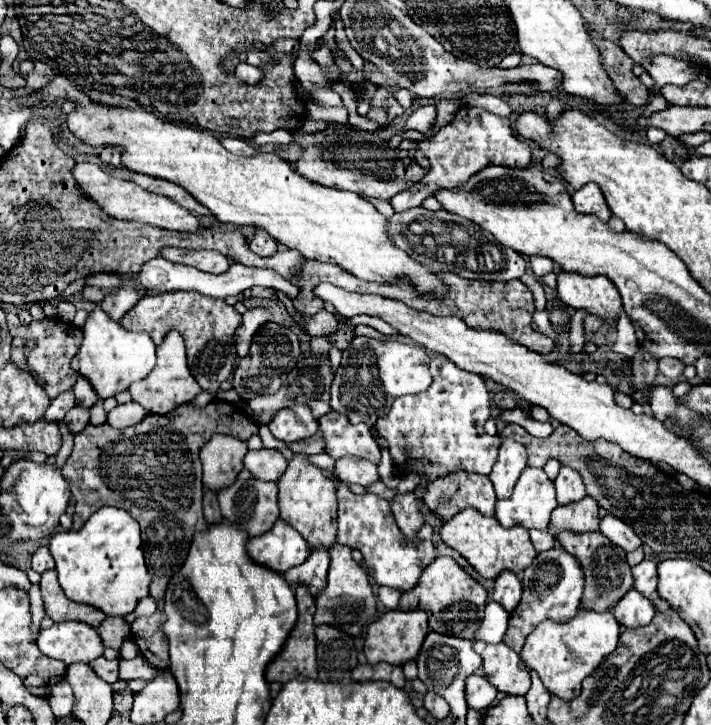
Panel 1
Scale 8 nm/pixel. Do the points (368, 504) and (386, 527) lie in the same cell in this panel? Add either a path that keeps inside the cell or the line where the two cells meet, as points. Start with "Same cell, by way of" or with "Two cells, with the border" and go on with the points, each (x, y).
Same cell, by way of (379, 518)

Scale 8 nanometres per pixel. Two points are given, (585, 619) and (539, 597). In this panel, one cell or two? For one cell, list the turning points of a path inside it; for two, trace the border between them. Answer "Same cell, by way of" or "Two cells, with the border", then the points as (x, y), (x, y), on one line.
Two cells, with the border (519, 653), (524, 647), (526, 638), (542, 622), (553, 620), (558, 624), (565, 624), (576, 616), (581, 607)

